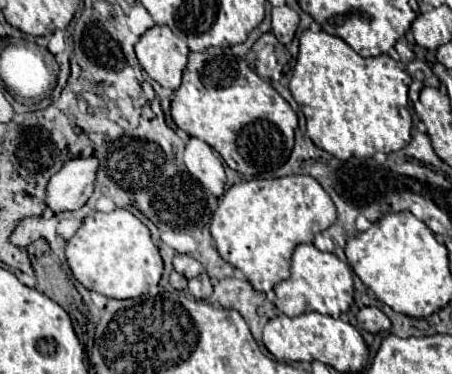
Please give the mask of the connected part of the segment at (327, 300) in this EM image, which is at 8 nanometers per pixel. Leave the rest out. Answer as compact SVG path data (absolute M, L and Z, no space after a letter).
M302 243L296 247L290 265L290 279L280 281L274 287L276 301L274 305L288 317L296 317L308 311L318 311L322 315L340 317L350 309L354 303L354 285L352 285L352 271L346 263L342 263L334 253L324 253L316 249L312 243Z

